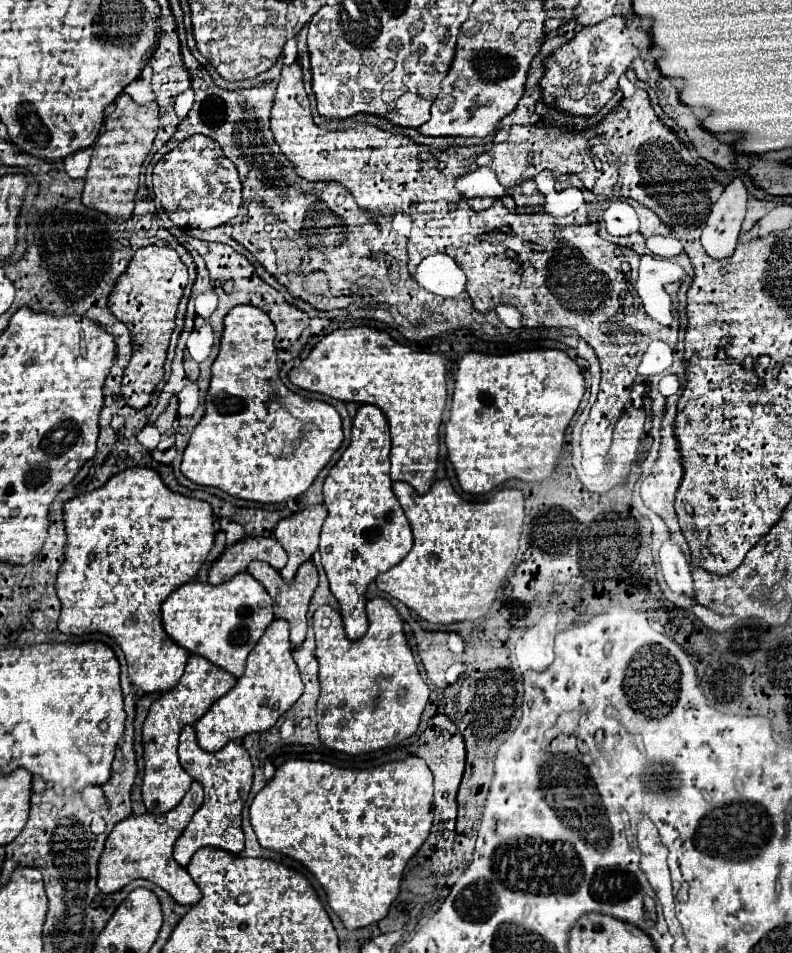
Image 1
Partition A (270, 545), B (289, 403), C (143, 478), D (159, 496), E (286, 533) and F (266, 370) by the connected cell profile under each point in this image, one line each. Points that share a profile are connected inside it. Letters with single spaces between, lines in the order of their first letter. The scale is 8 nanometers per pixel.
A
B F
C D
E

